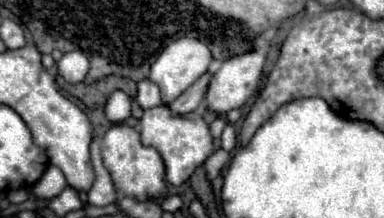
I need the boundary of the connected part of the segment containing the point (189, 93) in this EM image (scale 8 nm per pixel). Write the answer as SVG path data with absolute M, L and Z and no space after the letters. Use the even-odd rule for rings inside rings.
M206 72L202 78L198 78L184 94L180 94L174 102L170 102L168 108L174 114L194 112L204 102L204 94L206 94L206 88L208 88L208 80L210 80L210 72Z

